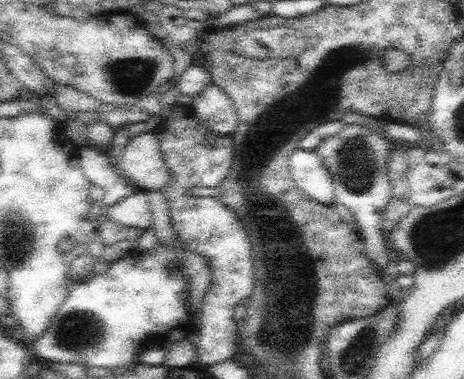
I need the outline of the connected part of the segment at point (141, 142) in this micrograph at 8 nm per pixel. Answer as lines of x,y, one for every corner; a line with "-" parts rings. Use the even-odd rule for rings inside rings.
145,132
128,140
121,157
114,161
117,170
141,191
160,191
170,184
170,169
164,162
158,136

